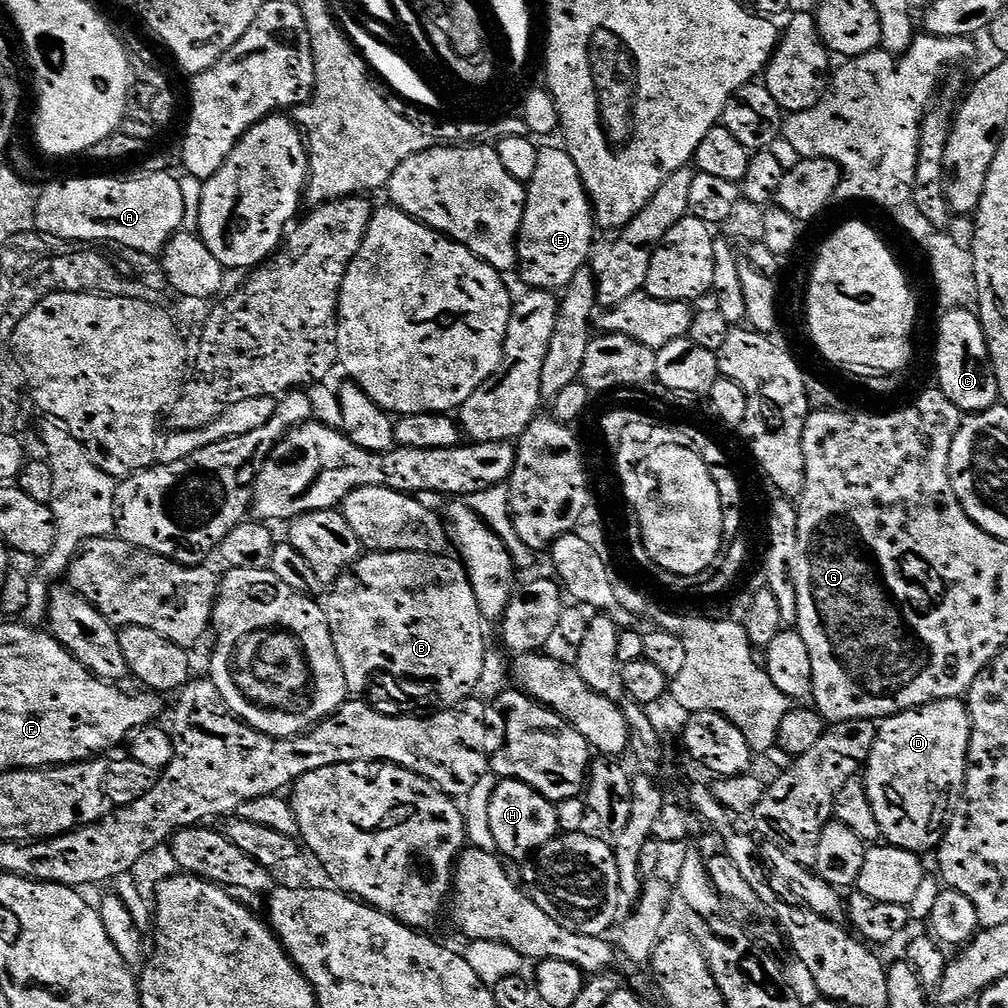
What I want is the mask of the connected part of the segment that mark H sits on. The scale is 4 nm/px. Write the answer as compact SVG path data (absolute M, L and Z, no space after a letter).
M501 779L490 798L490 834L494 834L496 852L505 861L524 860L558 836L556 804L538 794L521 780Z

